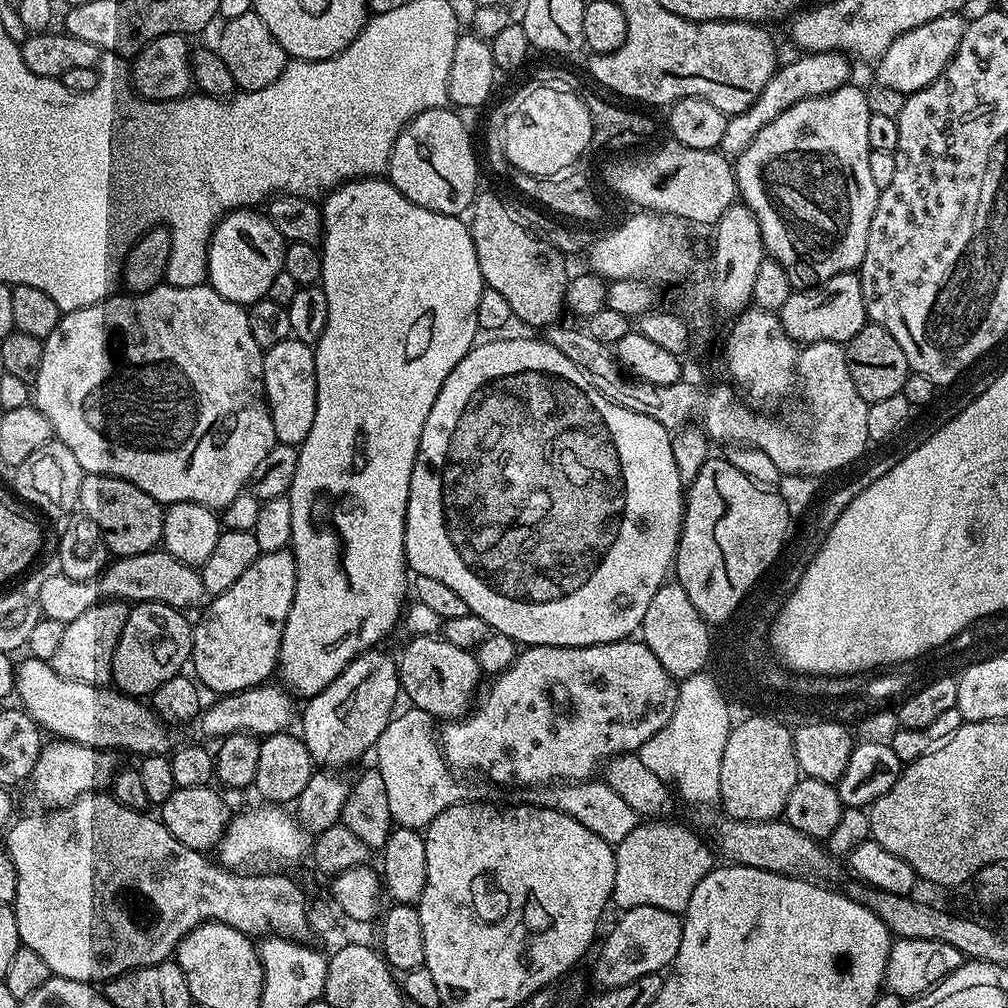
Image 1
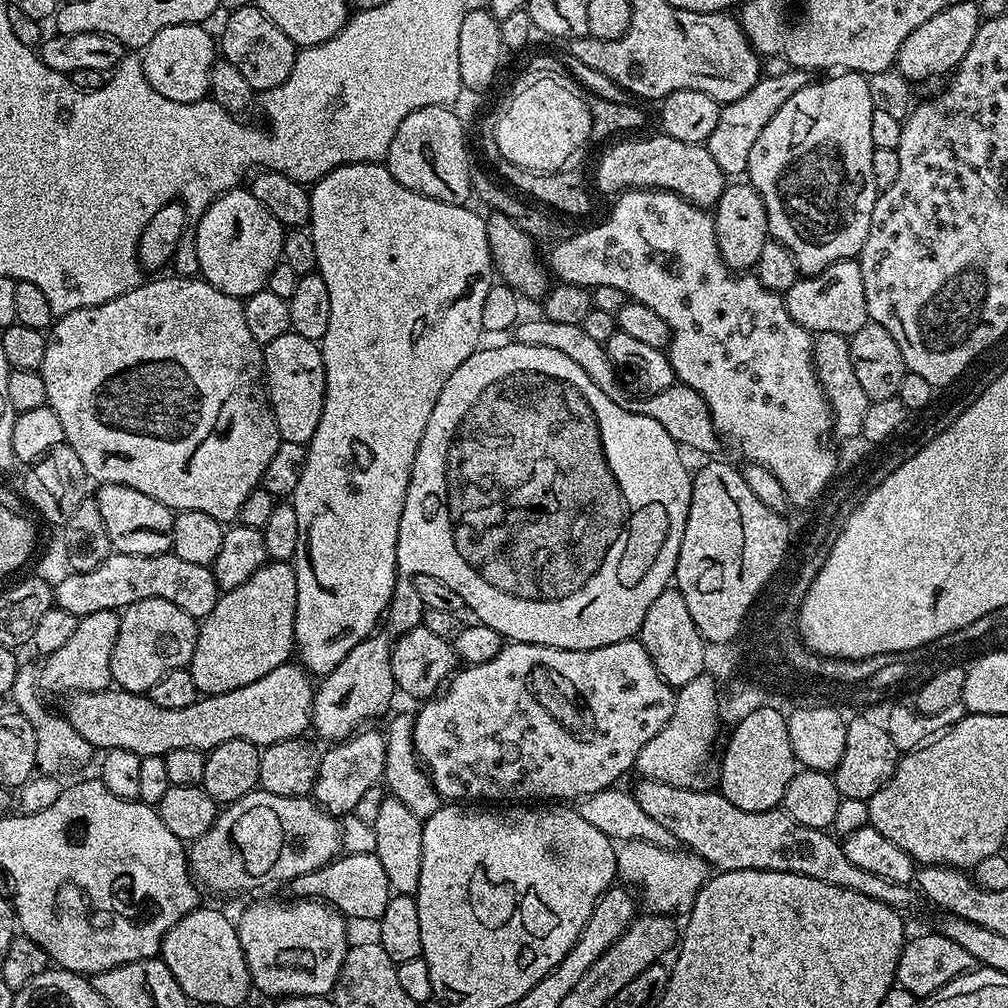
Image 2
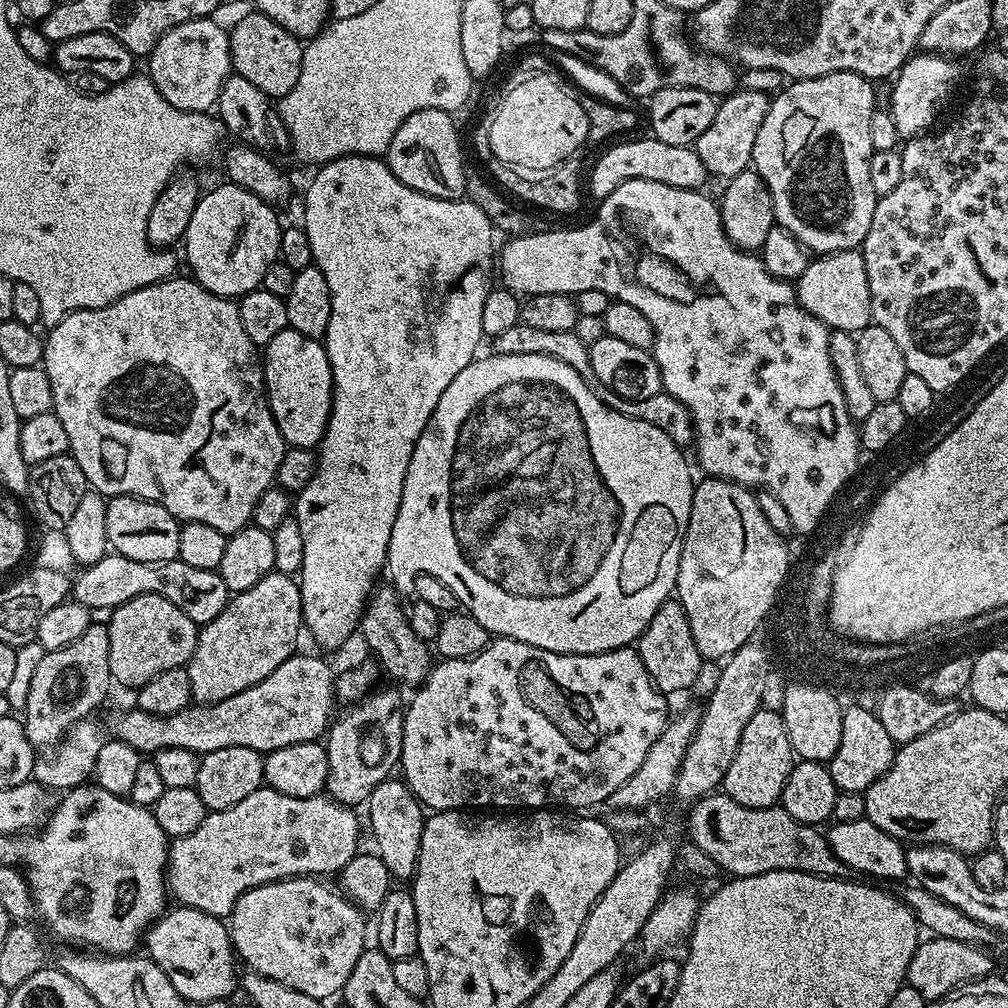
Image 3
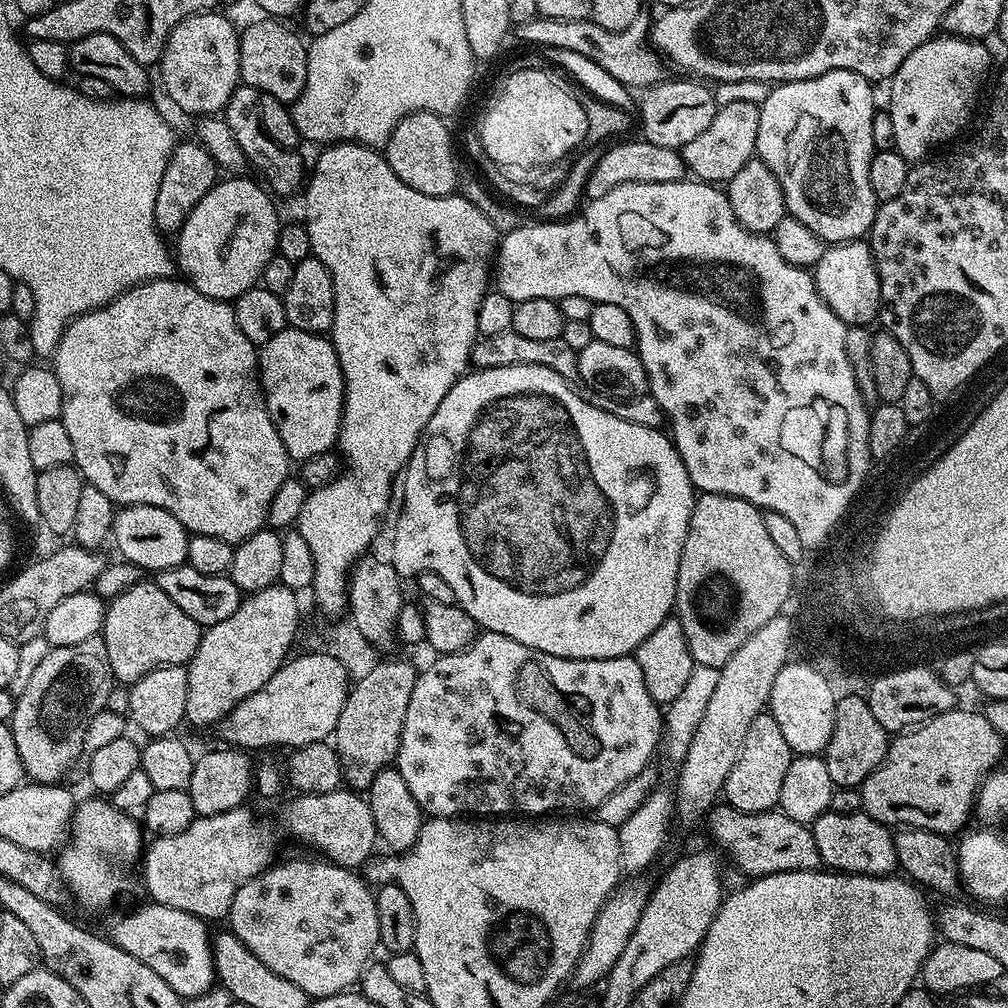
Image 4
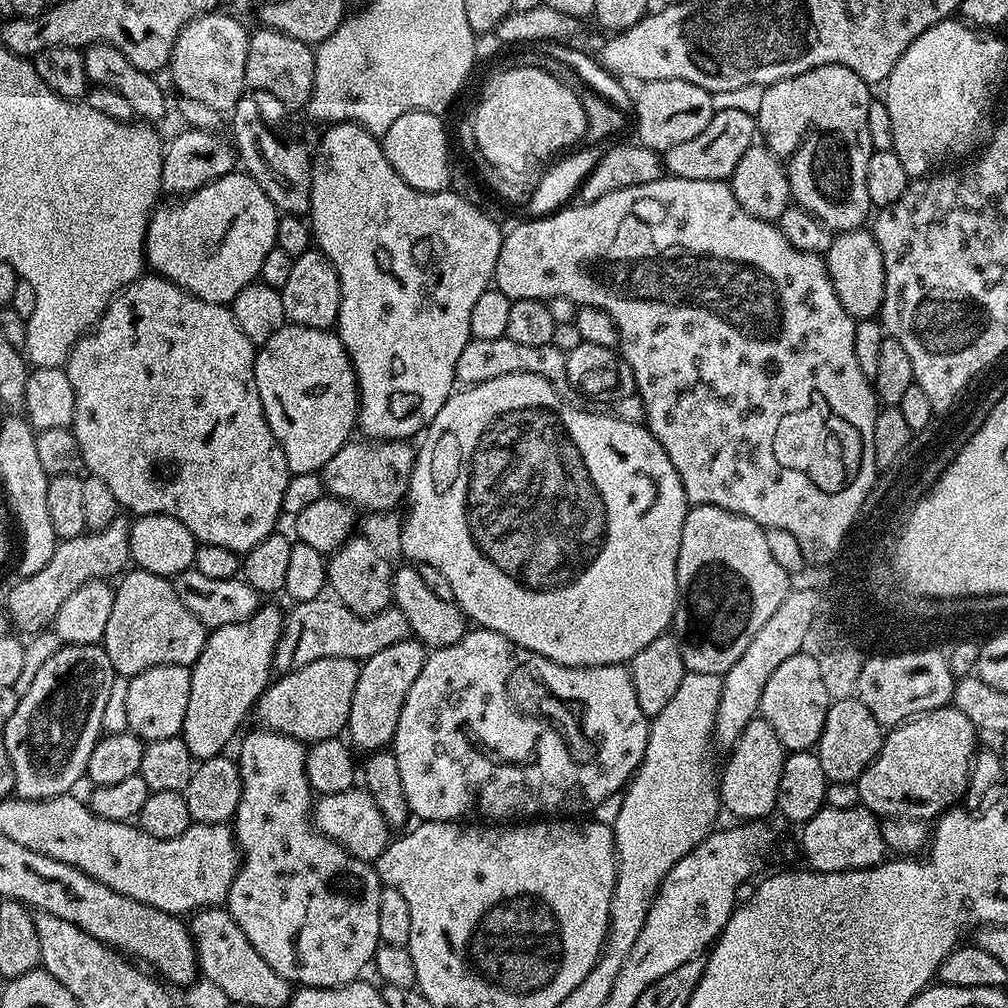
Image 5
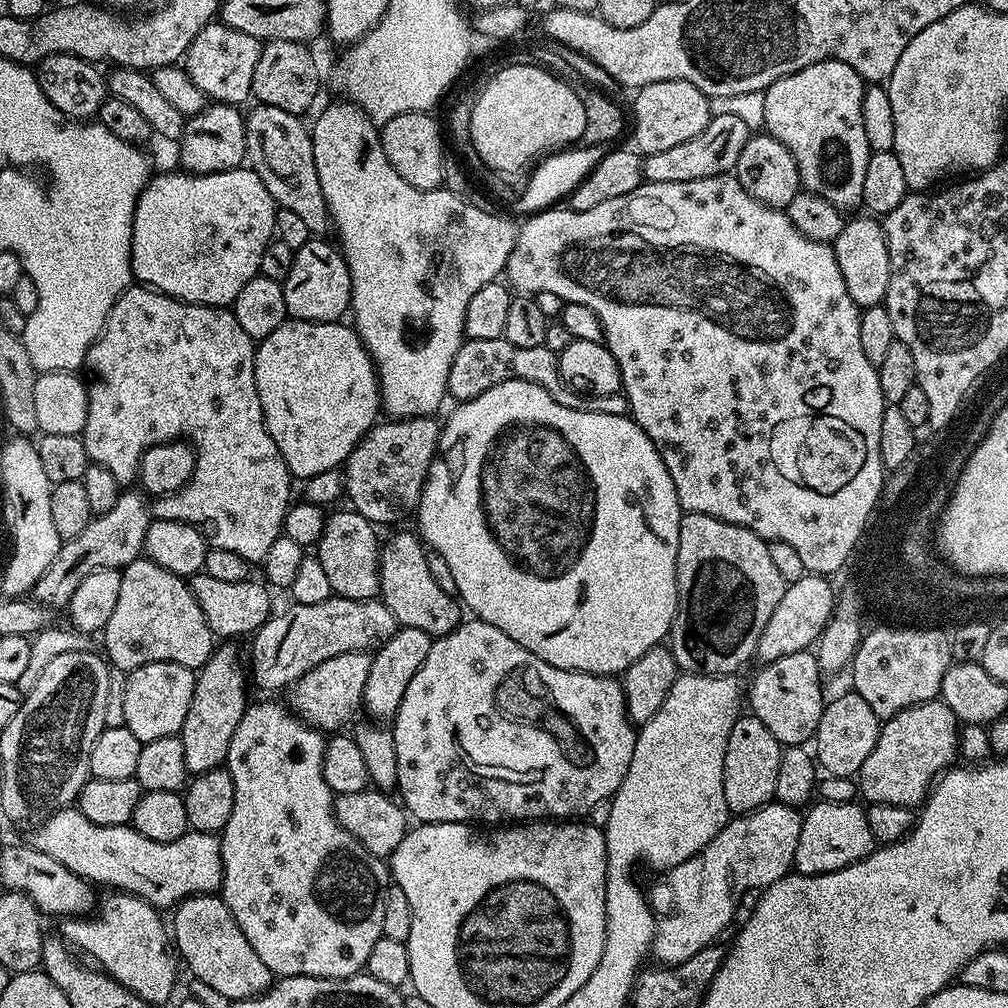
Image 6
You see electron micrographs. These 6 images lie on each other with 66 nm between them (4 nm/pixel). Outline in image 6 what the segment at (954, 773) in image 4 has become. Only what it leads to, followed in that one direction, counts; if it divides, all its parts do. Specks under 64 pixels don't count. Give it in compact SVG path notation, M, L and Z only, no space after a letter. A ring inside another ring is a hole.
M937 698L925 704L916 704L912 708L894 714L880 725L878 742L874 742L874 750L862 762L858 773L858 792L865 796L868 804L889 804L890 806L906 806L916 810L928 799L930 789L945 770L957 763L960 750L961 725L956 719L954 710Z

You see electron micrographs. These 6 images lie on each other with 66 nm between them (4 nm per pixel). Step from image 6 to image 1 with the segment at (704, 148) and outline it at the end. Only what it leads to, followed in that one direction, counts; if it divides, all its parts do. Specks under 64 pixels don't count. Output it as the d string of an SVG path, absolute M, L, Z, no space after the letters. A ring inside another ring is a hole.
M804 52L797 60L792 60L789 64L781 63L777 67L776 73L770 78L770 82L766 82L766 86L762 86L762 92L758 94L758 98L754 98L752 105L746 110L734 112L728 116L726 130L720 139L719 151L729 158L742 155L746 146L758 134L758 130L762 130L767 124L774 122L774 118L778 118L778 114L782 114L786 110L790 110L790 106L815 96L825 96L834 90L843 88L853 79L851 62L853 63L843 52Z

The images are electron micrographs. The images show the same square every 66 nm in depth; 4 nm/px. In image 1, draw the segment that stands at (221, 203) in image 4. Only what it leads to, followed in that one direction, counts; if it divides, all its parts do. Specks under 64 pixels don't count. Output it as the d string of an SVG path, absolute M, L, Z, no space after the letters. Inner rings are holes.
M245 206L220 217L208 239L207 283L222 298L235 304L250 305L267 297L274 277L284 271L286 241L263 211Z

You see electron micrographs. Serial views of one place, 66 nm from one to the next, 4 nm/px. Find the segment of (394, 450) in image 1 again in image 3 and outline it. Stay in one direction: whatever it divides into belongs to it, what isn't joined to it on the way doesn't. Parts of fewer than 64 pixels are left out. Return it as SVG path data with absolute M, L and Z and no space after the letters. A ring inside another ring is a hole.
M343 156L337 160L332 160L328 164L321 164L315 169L316 177L308 184L308 189L304 192L304 221L302 227L306 238L310 238L310 250L312 251L312 259L314 266L318 270L322 270L322 278L326 278L326 286L330 286L332 297L330 298L330 326L326 326L326 334L322 337L322 343L328 357L330 358L330 366L332 367L332 413L328 419L328 428L324 431L324 438L318 445L318 459L315 461L314 475L309 479L308 485L301 490L294 500L294 519L298 522L298 526L302 526L302 566L298 573L298 583L300 585L300 593L302 594L302 614L304 615L303 627L321 644L324 648L336 648L339 644L344 644L351 638L352 632L354 633L359 629L360 616L364 612L364 605L369 596L374 591L374 585L377 583L376 575L383 573L386 568L386 561L388 558L388 543L390 542L390 534L394 530L394 522L398 518L398 506L402 502L402 486L406 478L406 470L410 466L410 458L414 454L414 446L418 442L418 438L422 434L422 430L428 424L428 420L434 414L434 406L438 406L438 398L442 398L442 393L446 391L446 386L450 386L450 382L454 382L454 378L458 378L458 374L466 366L470 366L473 360L477 359L478 351L476 347L479 346L480 340L485 339L484 331L482 330L482 302L486 302L486 294L489 288L493 287L494 280L492 280L492 272L494 276L494 248L492 252L492 236L494 236L494 229L491 224L490 218L486 216L468 199L461 198L458 200L443 200L442 198L434 198L427 196L421 192L415 192L410 186L402 183L397 176L395 176L387 163L383 159L374 156Z

